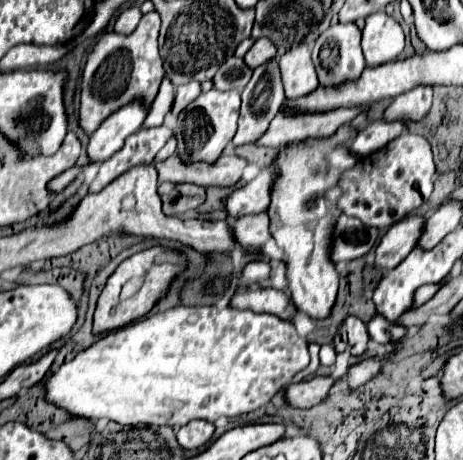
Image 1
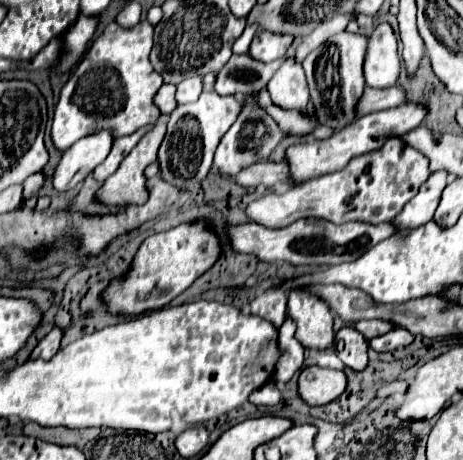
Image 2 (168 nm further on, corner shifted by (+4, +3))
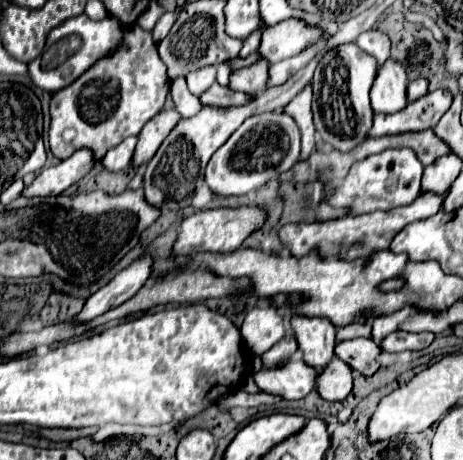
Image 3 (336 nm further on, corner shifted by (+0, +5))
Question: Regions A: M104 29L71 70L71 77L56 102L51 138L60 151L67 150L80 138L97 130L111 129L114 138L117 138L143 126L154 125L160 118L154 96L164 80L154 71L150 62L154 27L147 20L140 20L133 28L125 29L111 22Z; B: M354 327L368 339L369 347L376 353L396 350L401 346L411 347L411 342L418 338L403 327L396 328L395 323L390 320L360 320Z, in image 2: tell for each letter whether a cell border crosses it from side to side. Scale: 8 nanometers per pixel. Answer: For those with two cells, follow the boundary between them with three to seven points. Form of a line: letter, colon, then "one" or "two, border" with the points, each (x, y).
A: one
B: two, border (396, 328), (382, 333), (368, 339)

